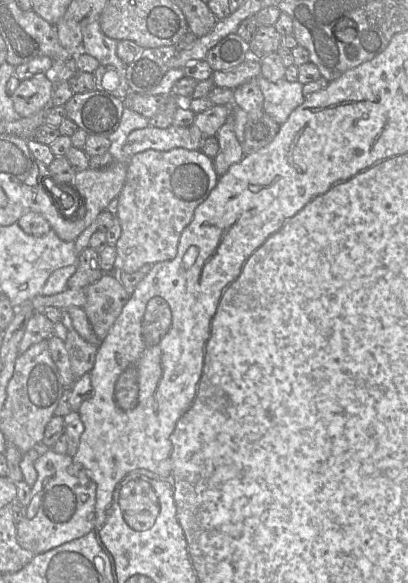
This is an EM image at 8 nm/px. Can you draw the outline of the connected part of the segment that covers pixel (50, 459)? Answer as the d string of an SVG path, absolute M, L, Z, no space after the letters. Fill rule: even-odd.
M49 449L34 463L37 480L31 488L31 500L24 517L16 526L18 544L34 555L45 553L93 531L95 524L96 484L85 469L74 476L68 468L73 459Z

